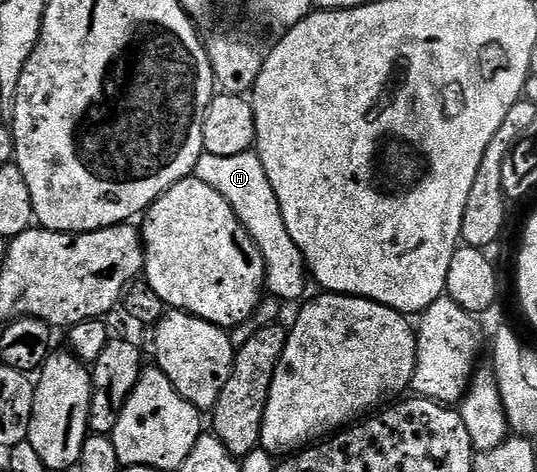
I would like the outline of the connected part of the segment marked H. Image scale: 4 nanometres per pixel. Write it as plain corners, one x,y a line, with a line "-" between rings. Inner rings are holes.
250,150
243,154
224,157
204,152
196,164
194,177
207,182
227,199
228,204
235,210
236,217
259,246
264,258
268,293
281,300
299,299
305,290
305,280
307,281
305,260
302,258
302,252
295,246
294,239
287,233
278,199
275,198
275,192
267,181
266,170
263,169
257,154

